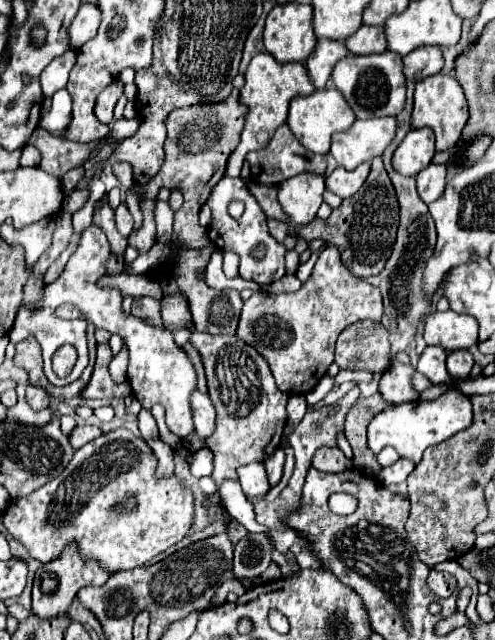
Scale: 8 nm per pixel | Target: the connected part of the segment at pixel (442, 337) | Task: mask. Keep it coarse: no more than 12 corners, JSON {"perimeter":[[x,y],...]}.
{"perimeter":[[454,311],[426,317],[424,339],[444,351],[478,345],[478,321]]}

